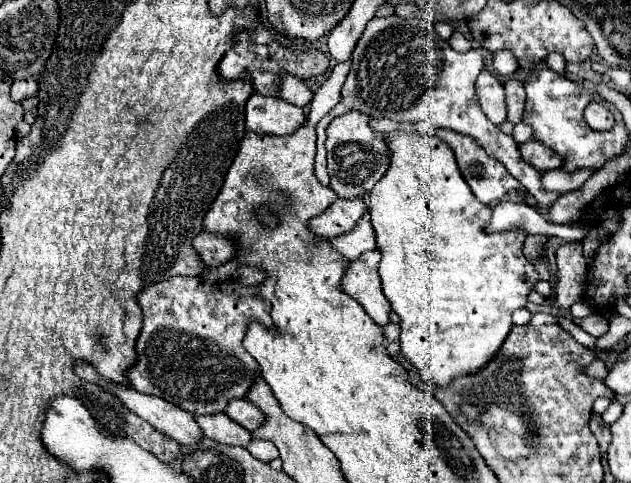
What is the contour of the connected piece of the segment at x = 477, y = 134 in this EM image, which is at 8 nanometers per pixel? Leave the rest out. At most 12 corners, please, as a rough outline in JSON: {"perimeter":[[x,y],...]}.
{"perimeter":[[373,18],[341,102],[477,140],[535,196],[559,196],[481,112],[478,49],[455,52],[425,22]]}

